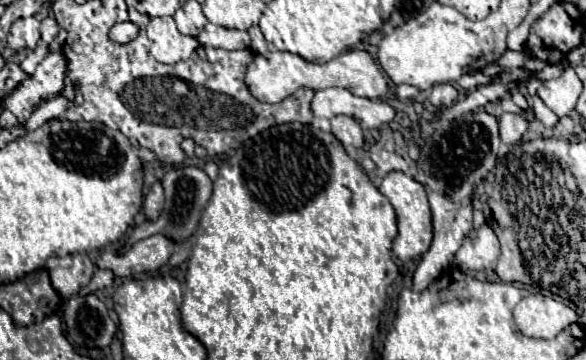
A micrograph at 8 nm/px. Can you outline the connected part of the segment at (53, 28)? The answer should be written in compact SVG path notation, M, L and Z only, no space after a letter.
M44 18L42 20L42 42L50 44L58 36L58 24L54 18Z

